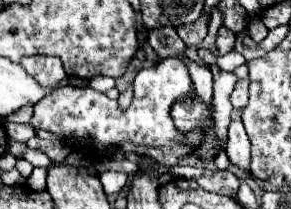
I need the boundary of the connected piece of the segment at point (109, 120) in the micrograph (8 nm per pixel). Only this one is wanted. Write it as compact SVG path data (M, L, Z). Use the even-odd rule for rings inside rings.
M171 56L159 64L143 68L135 76L135 96L127 110L119 108L117 100L111 100L107 94L97 92L89 86L87 90L79 90L73 86L59 86L51 98L43 98L33 107L31 124L35 129L55 132L61 136L63 142L77 142L81 148L99 148L99 146L121 146L123 142L131 142L135 146L145 148L163 148L169 144L185 144L185 146L199 146L203 138L203 128L197 126L195 130L183 134L173 126L171 108L175 102L195 100L193 82L187 70L187 62Z

